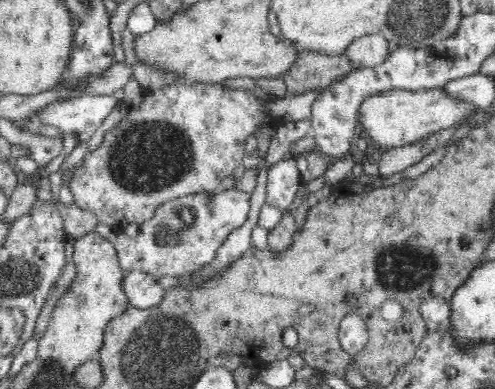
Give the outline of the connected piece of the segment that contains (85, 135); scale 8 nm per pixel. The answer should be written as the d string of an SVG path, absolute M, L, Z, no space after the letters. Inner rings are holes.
M106 95L74 97L46 105L42 109L34 110L28 118L31 120L38 118L38 122L42 126L52 126L52 128L62 130L66 135L77 136L77 142L81 144L90 140L95 130L119 103L118 99Z

